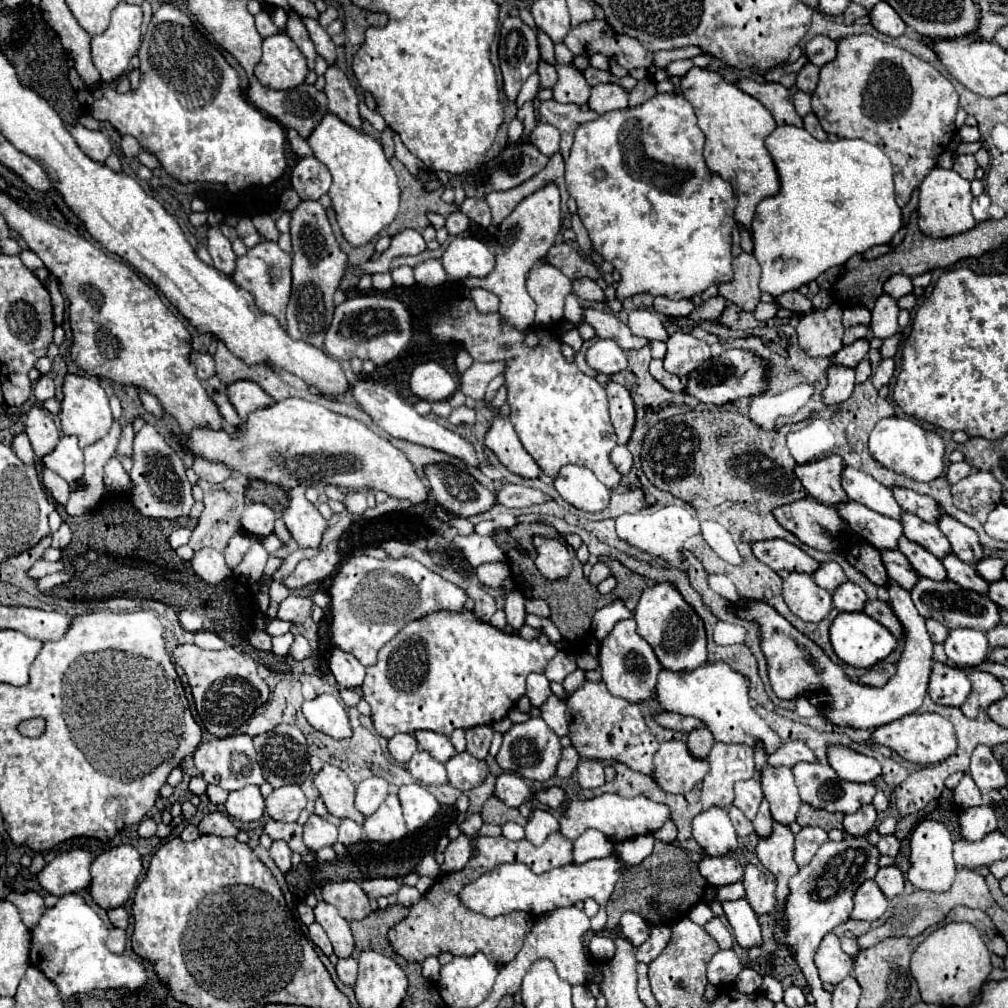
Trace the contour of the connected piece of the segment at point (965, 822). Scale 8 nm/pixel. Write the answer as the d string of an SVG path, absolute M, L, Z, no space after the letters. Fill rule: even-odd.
M979 805L963 809L959 815L961 837L967 841L979 841L997 829L997 817L991 805Z

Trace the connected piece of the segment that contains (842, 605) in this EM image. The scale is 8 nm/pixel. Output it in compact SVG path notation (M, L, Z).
M851 581L839 585L837 591L833 593L833 605L839 611L863 611L865 603L867 603L865 591Z

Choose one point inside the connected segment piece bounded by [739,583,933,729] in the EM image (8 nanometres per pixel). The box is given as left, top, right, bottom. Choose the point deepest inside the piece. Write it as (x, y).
(794, 662)

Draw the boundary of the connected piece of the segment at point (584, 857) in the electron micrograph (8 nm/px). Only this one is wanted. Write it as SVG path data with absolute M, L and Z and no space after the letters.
M585 831L575 841L575 863L585 863L595 857L607 857L613 845L614 843L599 831Z

